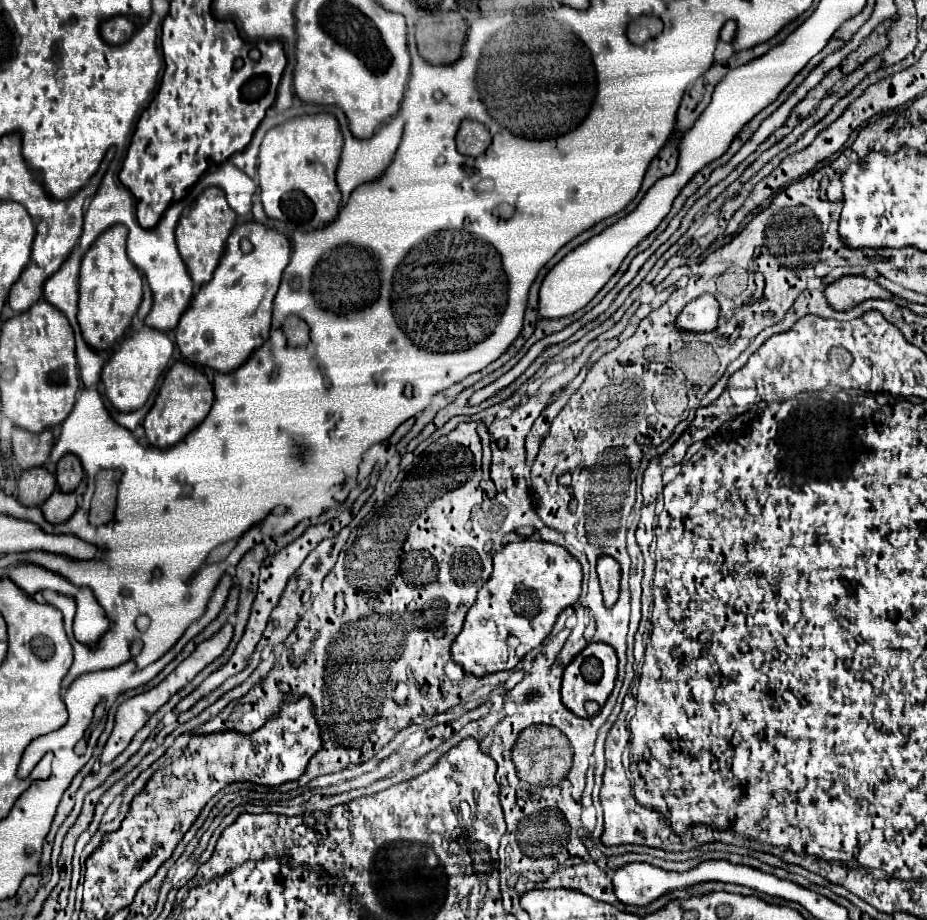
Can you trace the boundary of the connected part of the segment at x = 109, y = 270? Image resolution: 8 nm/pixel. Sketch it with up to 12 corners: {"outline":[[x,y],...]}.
{"outline":[[115,224],[81,260],[77,320],[107,350],[141,304],[141,272]]}

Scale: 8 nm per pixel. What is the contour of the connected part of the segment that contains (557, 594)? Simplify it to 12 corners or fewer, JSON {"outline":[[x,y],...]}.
{"outline":[[545,540],[509,542],[451,658],[511,670],[577,602],[581,562]]}

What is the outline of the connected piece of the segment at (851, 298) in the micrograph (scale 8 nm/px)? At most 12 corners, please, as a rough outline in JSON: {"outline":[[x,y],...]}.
{"outline":[[843,276],[825,286],[835,310],[869,298],[899,300],[875,280]]}

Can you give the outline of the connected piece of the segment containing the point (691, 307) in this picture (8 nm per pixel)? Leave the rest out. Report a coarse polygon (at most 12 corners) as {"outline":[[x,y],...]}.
{"outline":[[703,294],[683,308],[677,328],[717,328],[719,304]]}

